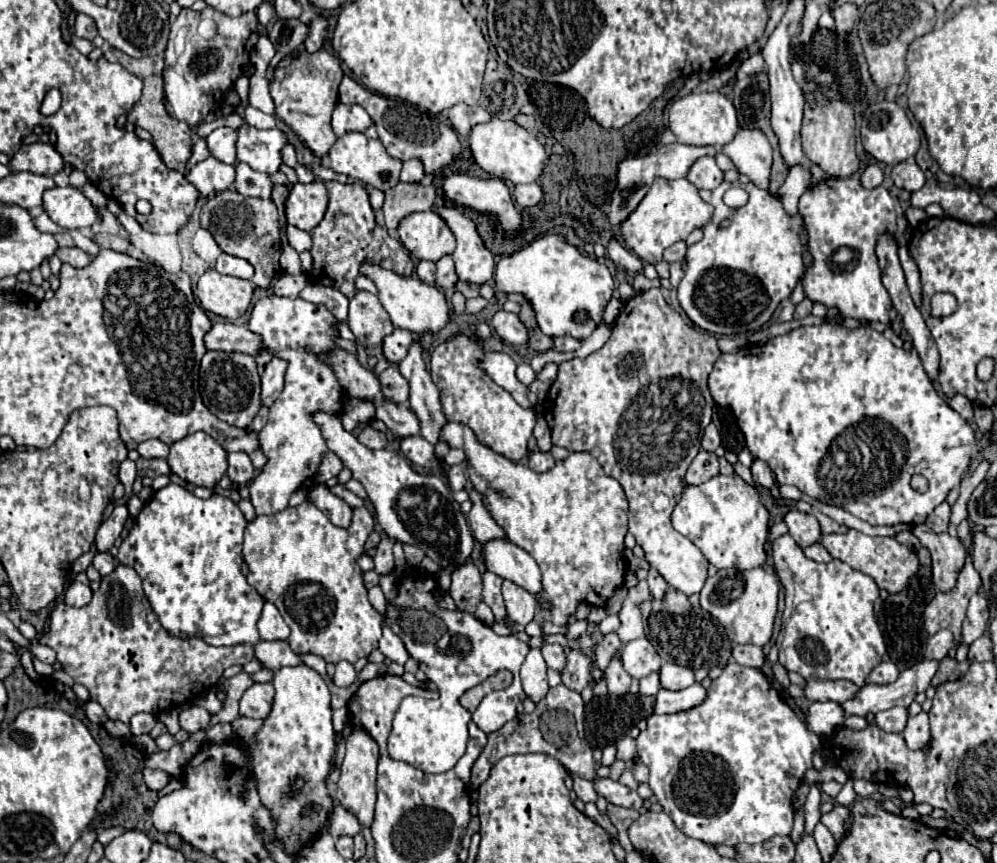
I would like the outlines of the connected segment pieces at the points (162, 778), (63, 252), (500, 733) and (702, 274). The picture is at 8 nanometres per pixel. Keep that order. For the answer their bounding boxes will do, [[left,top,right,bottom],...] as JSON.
[[143,769,169,791],[55,247,91,267],[471,683,595,789],[679,181,807,337]]

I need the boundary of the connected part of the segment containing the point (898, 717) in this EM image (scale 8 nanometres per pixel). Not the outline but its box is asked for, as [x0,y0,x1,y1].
[875,707,907,733]

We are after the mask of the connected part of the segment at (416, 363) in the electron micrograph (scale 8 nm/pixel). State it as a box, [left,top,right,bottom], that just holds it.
[399,339,447,445]

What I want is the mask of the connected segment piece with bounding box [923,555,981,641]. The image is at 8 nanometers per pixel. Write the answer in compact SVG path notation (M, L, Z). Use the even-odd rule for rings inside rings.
M967 555L957 585L949 593L939 591L933 597L933 601L925 607L923 611L925 631L933 635L939 629L951 629L955 639L961 641L961 623L967 613L967 603L979 591L979 587L981 587L981 577L973 569L971 556Z

